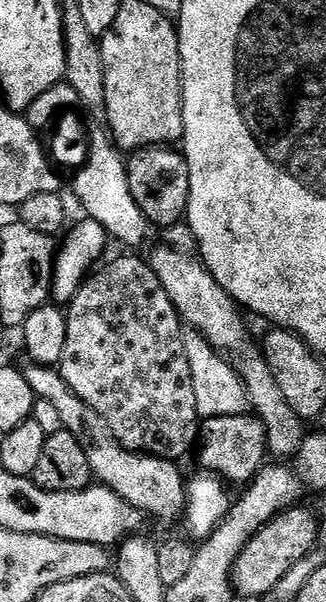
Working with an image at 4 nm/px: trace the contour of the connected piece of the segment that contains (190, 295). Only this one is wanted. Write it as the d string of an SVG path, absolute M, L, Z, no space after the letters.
M170 245L155 247L149 254L149 262L153 273L157 273L157 281L161 281L161 289L169 293L169 301L177 309L180 319L194 334L202 337L216 353L223 356L243 382L247 394L247 402L256 419L263 422L267 434L268 452L276 460L287 461L287 458L298 456L299 446L303 444L305 434L304 420L293 413L293 408L285 402L277 380L269 373L269 365L265 361L260 344L251 340L247 332L244 312L240 310L234 299L208 273L206 267L194 254L186 255L183 249Z

